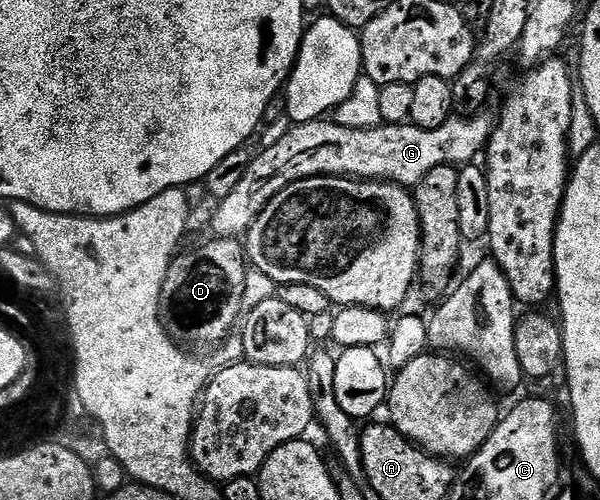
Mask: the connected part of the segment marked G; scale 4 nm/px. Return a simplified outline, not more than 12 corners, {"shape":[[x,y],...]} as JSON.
{"shape":[[490,113],[414,124],[292,125],[218,203],[242,239],[289,184],[338,176],[413,188],[484,153]]}

